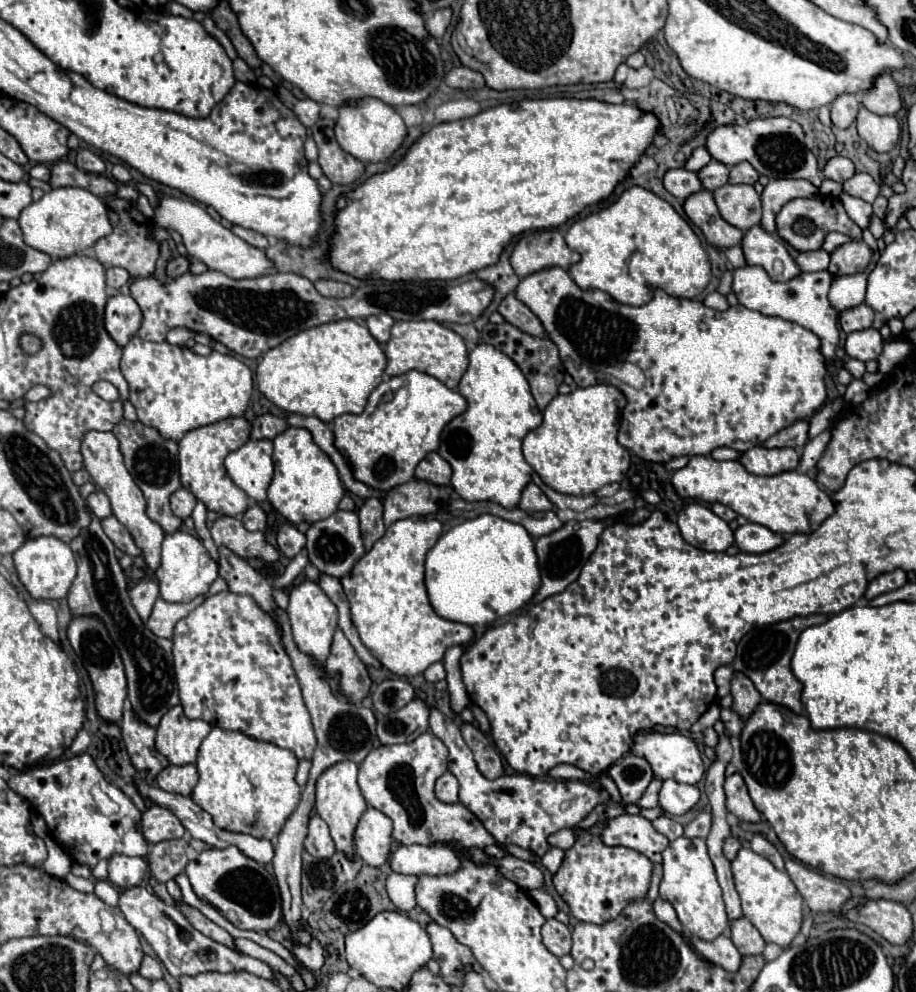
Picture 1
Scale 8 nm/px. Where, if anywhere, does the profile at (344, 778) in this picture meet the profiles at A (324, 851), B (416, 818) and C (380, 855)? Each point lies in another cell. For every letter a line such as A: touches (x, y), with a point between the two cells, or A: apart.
A: touches (328, 828)
B: touches (359, 787)
C: touches (355, 830)

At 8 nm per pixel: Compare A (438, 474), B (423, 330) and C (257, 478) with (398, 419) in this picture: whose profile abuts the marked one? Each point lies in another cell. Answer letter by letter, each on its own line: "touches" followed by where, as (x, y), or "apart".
A: touches (420, 461)
B: touches (425, 373)
C: apart

